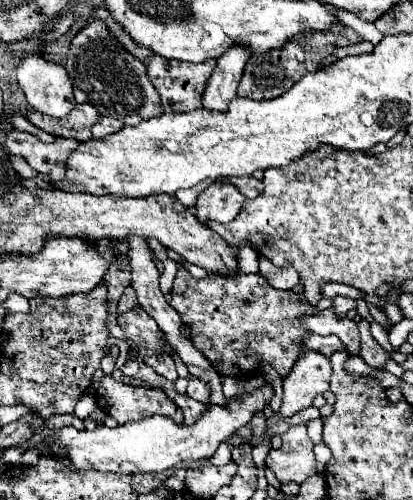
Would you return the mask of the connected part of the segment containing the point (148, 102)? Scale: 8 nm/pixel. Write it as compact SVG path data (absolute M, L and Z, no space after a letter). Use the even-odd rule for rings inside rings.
M90 20L74 38L68 50L66 60L66 72L70 76L70 82L74 86L76 102L88 102L100 110L104 116L130 116L138 114L142 120L152 118L162 112L160 96L156 94L156 88L152 86L146 66L142 60L132 56L108 30L108 26L102 20Z

